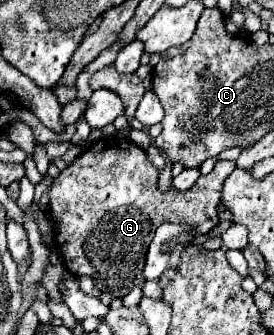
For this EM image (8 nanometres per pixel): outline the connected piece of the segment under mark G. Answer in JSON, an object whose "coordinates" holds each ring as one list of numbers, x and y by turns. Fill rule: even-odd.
{"coordinates":[[97,139,91,143,57,179,53,179,49,191,49,209,47,213,57,221,55,227,55,247,61,253,63,265,71,275,81,277,87,275,95,281,95,285,115,297,125,297,133,287,145,283,143,267,147,247,155,235,155,229,163,223,181,223,191,225,197,233,205,235,217,223,217,203,221,201,221,185,235,169,235,161,219,161,209,175,201,175,197,183,189,191,161,191,157,187,159,171,149,163,147,153,135,143,121,139]]}

